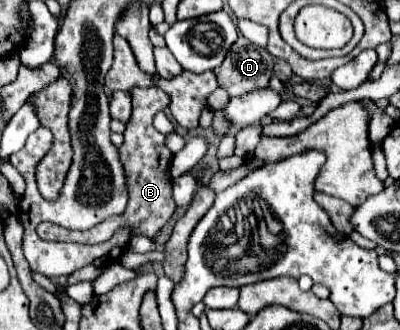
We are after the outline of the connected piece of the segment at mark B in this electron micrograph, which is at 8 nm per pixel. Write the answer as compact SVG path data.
M157 85L151 87L135 87L131 89L133 97L133 113L127 121L125 129L125 143L121 145L121 163L125 167L125 177L129 185L129 205L127 211L121 216L107 219L89 230L74 231L49 222L40 223L37 226L37 233L45 241L71 242L83 244L98 244L107 241L121 227L131 231L131 237L145 235L149 239L155 239L155 235L161 231L161 227L171 219L175 213L175 203L171 197L171 179L167 175L167 169L171 165L173 153L165 149L165 135L161 135L153 127L153 115L161 109L165 109L171 103L171 97L157 89Z

